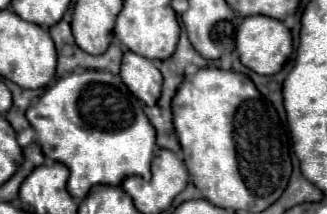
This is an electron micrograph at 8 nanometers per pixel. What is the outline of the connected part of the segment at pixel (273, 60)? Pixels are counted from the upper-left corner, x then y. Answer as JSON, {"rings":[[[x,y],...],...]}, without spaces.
{"rings":[[[248,16],[242,20],[238,34],[236,34],[236,50],[240,54],[240,62],[254,70],[256,74],[276,74],[282,70],[284,62],[292,54],[292,36],[290,30],[274,18],[268,16]]]}

